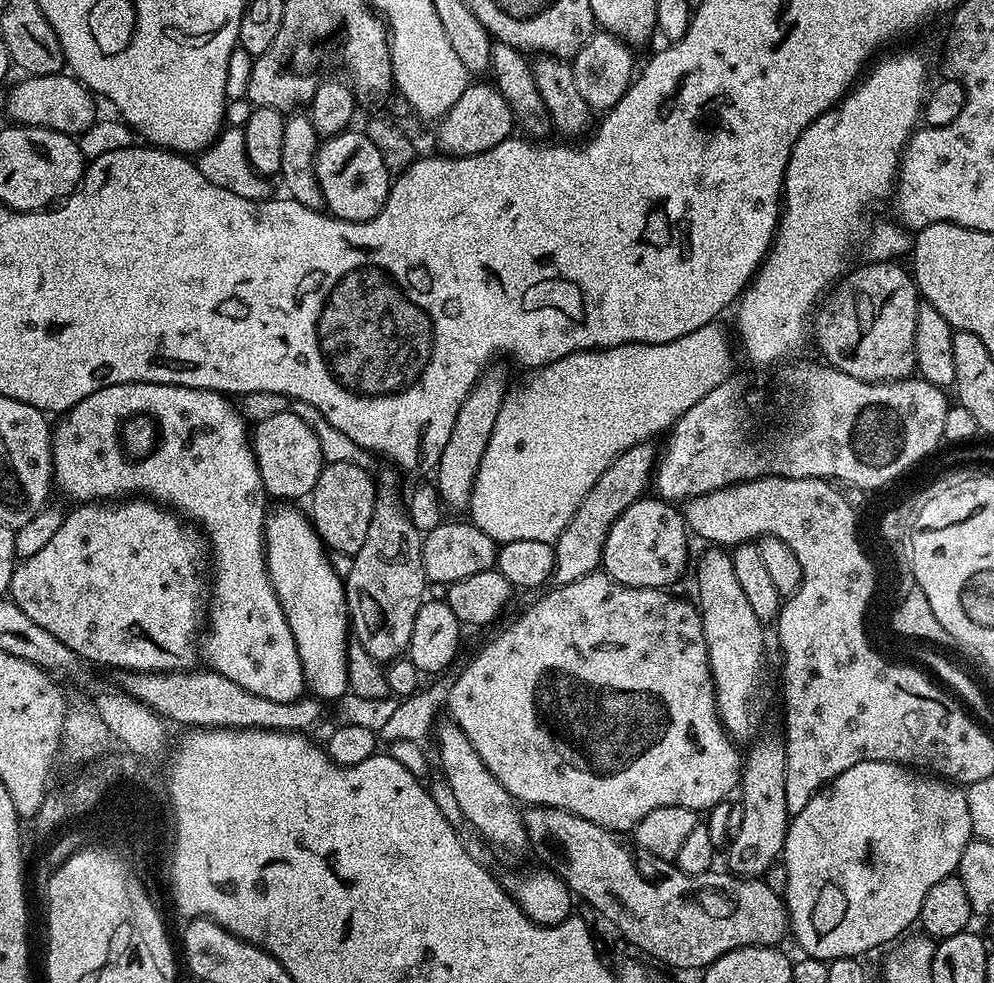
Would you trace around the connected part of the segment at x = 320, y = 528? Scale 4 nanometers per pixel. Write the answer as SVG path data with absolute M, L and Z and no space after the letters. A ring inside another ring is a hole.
M328 462L321 467L310 497L312 503L310 519L320 539L332 552L341 552L353 557L358 550L362 550L362 542L366 542L366 530L370 530L370 518L374 514L376 501L376 480L372 474L369 469L350 462Z

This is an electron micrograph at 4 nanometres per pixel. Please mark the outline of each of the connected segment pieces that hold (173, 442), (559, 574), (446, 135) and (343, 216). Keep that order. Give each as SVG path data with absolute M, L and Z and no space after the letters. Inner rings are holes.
M115 384L114 386L106 386L102 390L98 390L94 394L90 394L90 398L82 398L82 402L78 402L69 412L63 413L59 417L60 420L55 421L54 427L52 428L52 470L54 473L54 484L57 489L59 487L62 491L65 492L66 495L69 496L70 499L76 500L72 502L112 502L117 498L128 498L133 494L139 494L144 498L151 498L161 505L167 506L173 510L175 510L181 517L187 518L189 521L195 522L203 531L206 533L207 543L210 545L212 543L212 554L210 550L210 556L216 559L216 585L211 585L210 588L210 603L206 608L206 631L202 636L202 660L204 660L209 669L211 671L217 672L218 674L222 674L226 678L230 678L230 682L238 682L238 686L242 686L242 690L250 690L250 694L258 694L262 698L270 698L273 702L294 702L295 700L301 699L305 695L306 685L304 683L304 671L302 670L302 662L298 658L298 646L294 642L294 634L290 634L290 626L286 622L286 614L282 610L282 606L278 602L278 598L276 597L276 591L274 590L274 586L270 582L270 578L268 577L268 562L264 555L264 521L266 519L266 511L264 512L264 507L270 503L269 497L266 495L264 491L264 477L260 475L260 467L258 466L258 462L256 461L256 455L252 453L252 441L250 439L250 424L248 428L248 424L246 421L240 417L240 412L235 408L234 405L231 404L229 397L222 392L215 392L214 390L202 390L201 388L186 388L182 386L178 386L177 384ZM160 404L164 404L164 444L160 444L160 449L154 450L153 452L149 452L148 455L142 457L141 460L128 460L124 457L124 450L121 443L121 434L119 423L121 421L121 417L124 415L128 415L130 412L137 411L148 411L148 412L156 412L157 416L160 416Z
M645 442L630 446L594 482L590 494L582 498L578 510L574 510L574 518L570 518L568 528L556 539L556 571L554 580L557 585L578 582L578 578L586 578L590 573L601 567L604 559L604 543L610 534L610 526L614 526L616 519L631 506L634 501L641 499L644 492L649 491L650 481L656 471L658 448L655 443Z
M472 82L452 109L435 121L436 144L440 147L437 149L449 156L473 156L509 139L513 135L512 124L514 124L512 108L496 84Z
M345 130L329 136L316 150L316 177L324 195L324 208L338 220L369 220L388 200L390 175L382 155L364 130Z

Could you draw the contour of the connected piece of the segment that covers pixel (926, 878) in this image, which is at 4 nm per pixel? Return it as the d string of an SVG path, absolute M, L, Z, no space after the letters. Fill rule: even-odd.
M858 762L858 766L850 766L850 770L838 774L819 792L812 795L810 802L806 802L806 810L791 817L788 825L782 853L782 865L786 870L786 888L782 895L784 905L788 908L788 927L791 939L796 939L796 944L801 948L804 956L815 956L816 959L825 962L837 960L843 956L860 958L863 957L864 948L866 951L872 952L875 948L882 947L883 944L891 945L897 939L896 932L905 931L904 933L907 933L909 931L907 928L919 921L922 901L926 899L926 894L930 894L934 885L942 882L942 878L953 875L959 869L962 850L966 850L968 841L971 839L973 839L973 835L970 806L963 787L902 764Z

